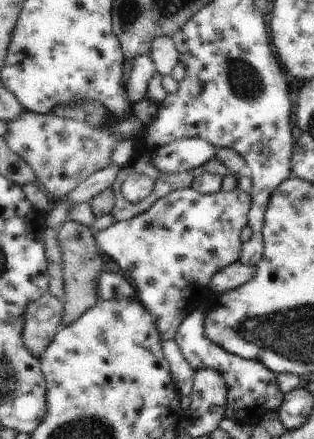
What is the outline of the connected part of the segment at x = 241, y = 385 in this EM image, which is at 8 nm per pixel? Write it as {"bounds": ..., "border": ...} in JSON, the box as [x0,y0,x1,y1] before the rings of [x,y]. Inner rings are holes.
{"bounds":[174,307,284,421],"border":[[[202,307],[192,309],[192,311],[184,317],[182,325],[178,327],[178,331],[176,331],[176,335],[174,335],[174,341],[176,341],[176,345],[178,345],[180,353],[182,353],[182,357],[190,363],[190,367],[192,367],[194,371],[210,367],[210,369],[218,371],[218,373],[224,377],[226,387],[228,387],[228,393],[226,393],[226,403],[228,403],[226,417],[232,419],[232,415],[234,415],[234,421],[238,421],[236,413],[240,413],[240,411],[246,411],[246,413],[250,413],[250,411],[266,413],[266,409],[260,409],[260,407],[264,407],[264,405],[268,403],[268,399],[272,399],[272,409],[276,411],[276,409],[280,407],[282,399],[284,399],[282,391],[280,391],[278,385],[276,385],[276,373],[270,371],[270,369],[266,369],[262,363],[242,359],[242,357],[232,355],[232,353],[224,351],[222,347],[214,345],[208,337],[204,337],[204,331],[202,331],[204,317],[206,317],[206,313],[204,313]]]}

